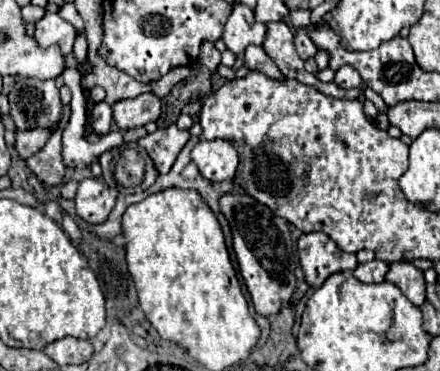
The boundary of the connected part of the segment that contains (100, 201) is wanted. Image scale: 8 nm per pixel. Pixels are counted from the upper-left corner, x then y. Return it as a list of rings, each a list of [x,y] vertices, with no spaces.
[[[87,178],[79,182],[79,190],[75,196],[77,214],[91,222],[99,224],[105,222],[109,212],[115,206],[115,194],[109,190],[109,186],[97,178]]]

